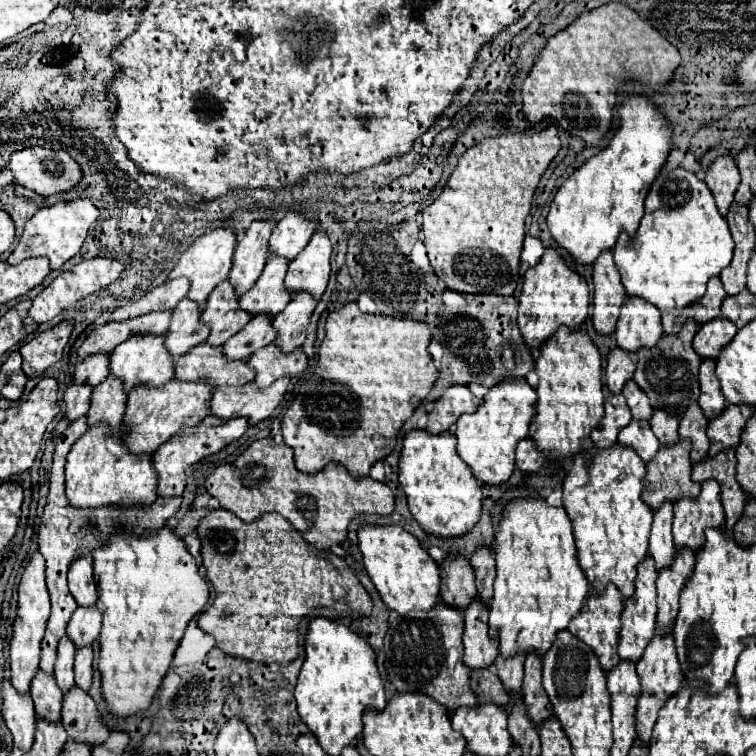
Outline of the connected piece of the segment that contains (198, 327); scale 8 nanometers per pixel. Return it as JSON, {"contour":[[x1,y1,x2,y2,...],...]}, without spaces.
{"contour":[[184,298,174,310,170,326,164,334,164,346,172,354,172,358,180,358,190,348,206,342,208,328,198,322,202,308,192,300]]}

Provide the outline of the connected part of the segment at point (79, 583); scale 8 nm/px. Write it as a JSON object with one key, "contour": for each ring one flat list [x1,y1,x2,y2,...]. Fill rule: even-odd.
{"contour":[[80,556,72,562,68,572,68,586,78,606,94,606,98,602,92,556]]}

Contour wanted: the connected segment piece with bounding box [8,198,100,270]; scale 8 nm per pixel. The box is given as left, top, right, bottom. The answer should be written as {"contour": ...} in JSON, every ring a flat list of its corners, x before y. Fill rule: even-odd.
{"contour":[[76,198,72,202,58,202,54,206,40,208,24,226,24,234,16,246,16,250,10,254,10,264,20,264,28,256,48,256,50,268,58,270,64,262,68,262,72,256,76,256,88,236,90,224,96,222,100,216,100,210,86,198]]}

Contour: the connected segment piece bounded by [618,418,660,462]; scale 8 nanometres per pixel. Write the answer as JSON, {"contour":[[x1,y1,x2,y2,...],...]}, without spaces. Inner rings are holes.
{"contour":[[634,418,620,430,618,442,622,442,624,446,632,446,644,462,650,462,660,448,658,438,654,438,654,432,650,430,650,422,636,422]]}

